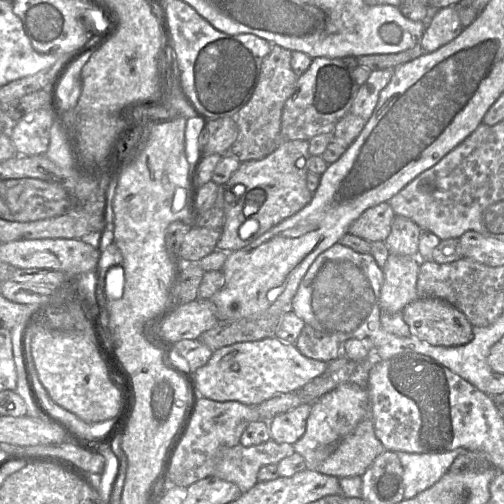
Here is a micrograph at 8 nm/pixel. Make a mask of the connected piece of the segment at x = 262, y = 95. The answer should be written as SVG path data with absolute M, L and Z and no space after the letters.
M272 45L271 52L263 59L258 84L249 101L235 116L238 134L228 154L241 163L261 160L274 152L283 142L281 135L282 111L286 101L294 94L298 77L291 67L292 51Z

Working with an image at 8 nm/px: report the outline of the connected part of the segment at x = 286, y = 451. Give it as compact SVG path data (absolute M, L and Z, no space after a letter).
M273 440L252 447L221 447L215 457L213 476L236 484L246 493L259 482L258 473L263 466L278 464L294 452L294 445Z

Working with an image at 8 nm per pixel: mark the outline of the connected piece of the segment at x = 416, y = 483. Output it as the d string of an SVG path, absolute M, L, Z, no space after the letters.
M458 447L439 453L396 452L403 466L404 499L414 498L433 486L449 470L454 460L467 451Z

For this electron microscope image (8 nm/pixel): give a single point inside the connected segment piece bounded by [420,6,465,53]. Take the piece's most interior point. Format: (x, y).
(446, 25)

